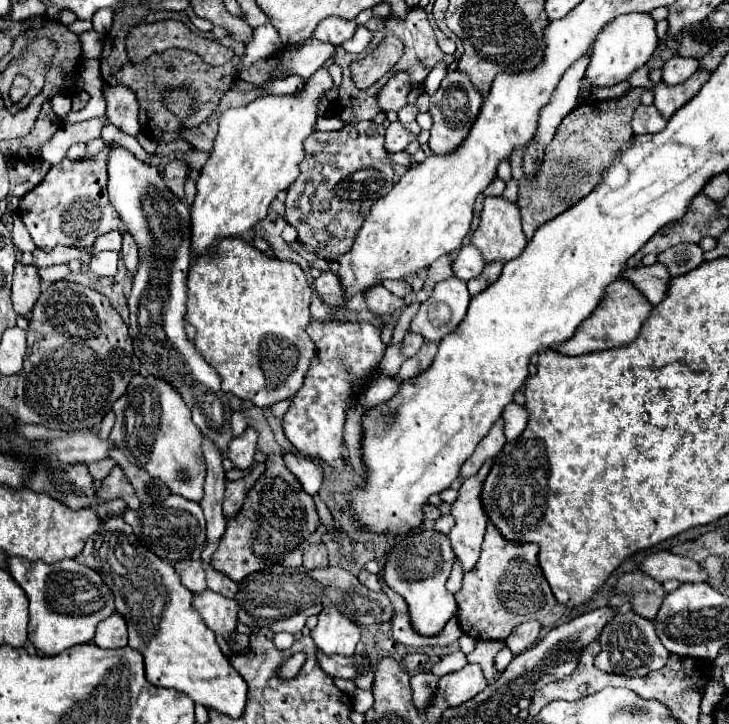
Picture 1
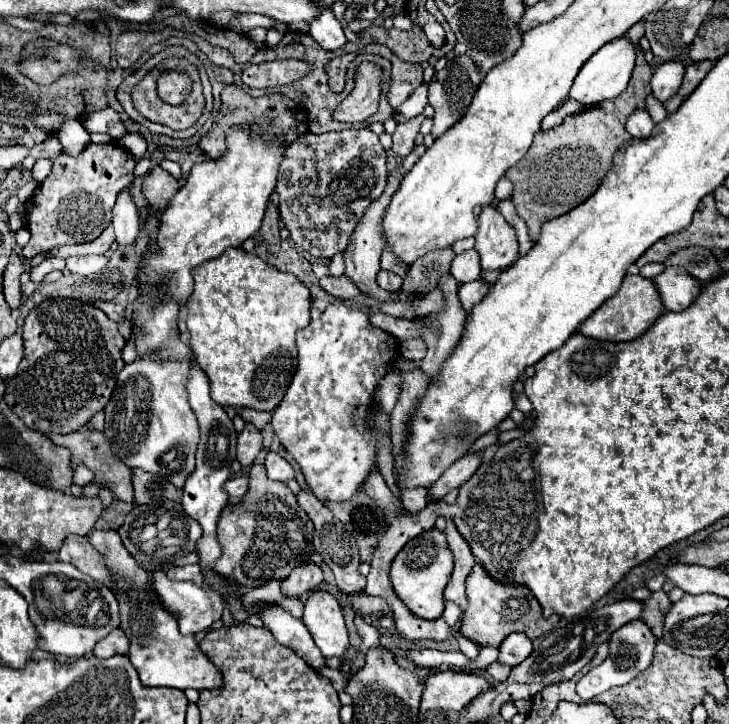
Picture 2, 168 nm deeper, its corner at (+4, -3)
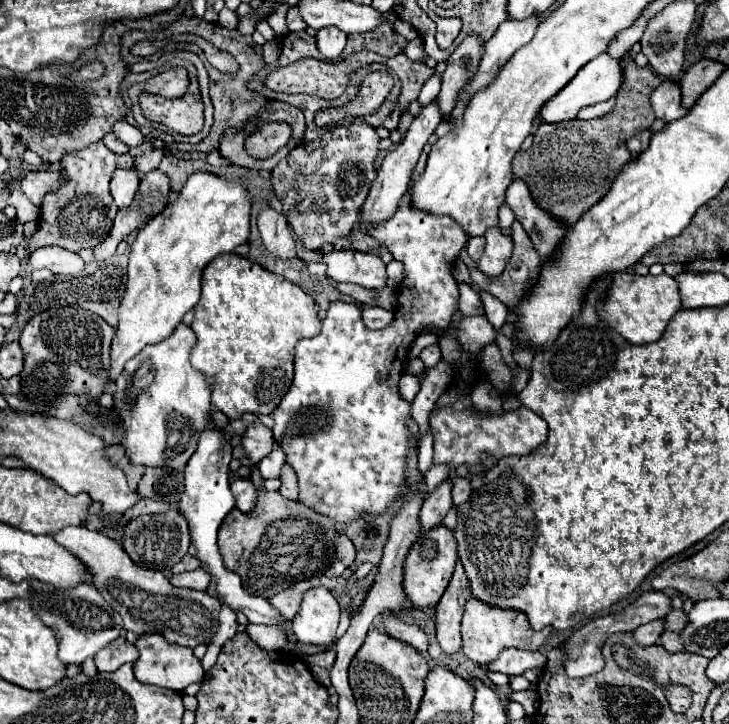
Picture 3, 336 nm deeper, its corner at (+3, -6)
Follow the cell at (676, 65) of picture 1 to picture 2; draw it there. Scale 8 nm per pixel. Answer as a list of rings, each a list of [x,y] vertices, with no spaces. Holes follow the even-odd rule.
[[[666,61],[666,63],[658,65],[654,75],[652,75],[652,93],[654,93],[654,97],[658,101],[670,99],[678,91],[678,87],[682,85],[684,71],[686,71],[684,63],[678,63],[678,61]]]

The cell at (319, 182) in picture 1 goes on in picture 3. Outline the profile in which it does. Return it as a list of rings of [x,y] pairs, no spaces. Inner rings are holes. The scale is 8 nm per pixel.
[[[353,120],[347,124],[339,124],[335,128],[329,128],[321,138],[309,144],[301,144],[293,148],[275,166],[275,170],[271,172],[275,196],[281,200],[283,214],[287,216],[289,224],[293,226],[295,234],[301,238],[305,248],[329,252],[337,238],[343,238],[353,230],[353,226],[357,224],[357,212],[363,206],[367,192],[377,174],[377,168],[375,168],[377,152],[379,152],[379,136],[375,128],[363,120]]]

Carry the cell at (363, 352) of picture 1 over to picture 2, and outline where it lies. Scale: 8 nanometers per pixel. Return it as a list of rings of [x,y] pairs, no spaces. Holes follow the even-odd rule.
[[[336,301],[330,303],[318,319],[312,319],[308,327],[296,333],[296,345],[298,369],[282,403],[272,413],[272,427],[280,443],[302,467],[312,493],[320,501],[346,501],[360,489],[362,481],[376,463],[376,441],[364,419],[370,411],[378,381],[388,373],[388,363],[396,357],[398,341],[386,331],[374,327],[360,309],[344,301]]]

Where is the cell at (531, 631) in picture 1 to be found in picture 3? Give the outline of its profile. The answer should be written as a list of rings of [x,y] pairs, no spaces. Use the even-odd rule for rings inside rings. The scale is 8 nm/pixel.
[[[507,648],[501,652],[501,656],[487,666],[491,672],[503,672],[509,676],[523,674],[529,668],[543,668],[547,664],[547,658],[541,652],[527,652],[519,648]]]

